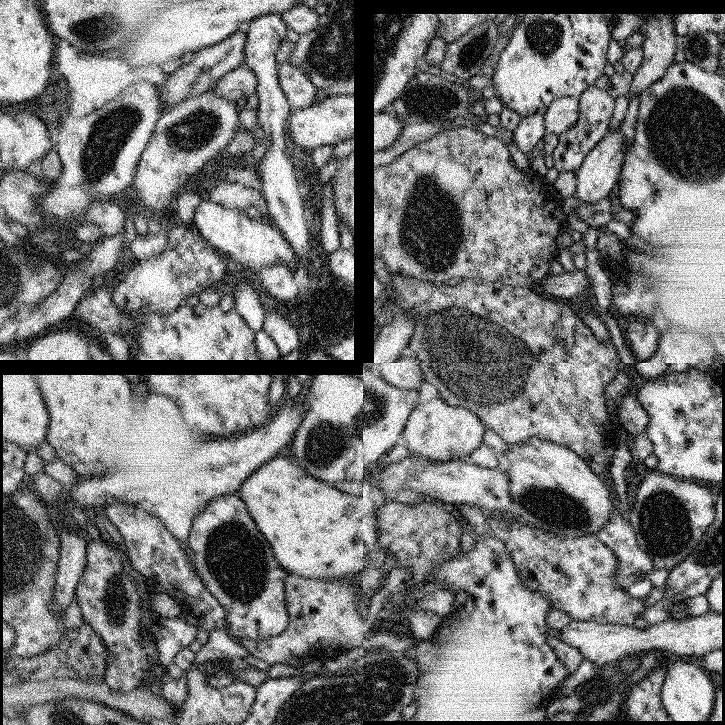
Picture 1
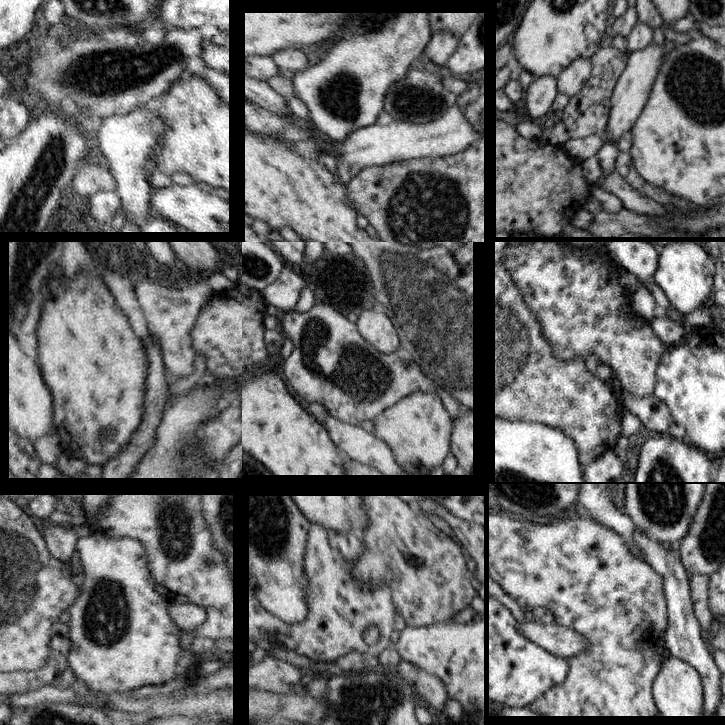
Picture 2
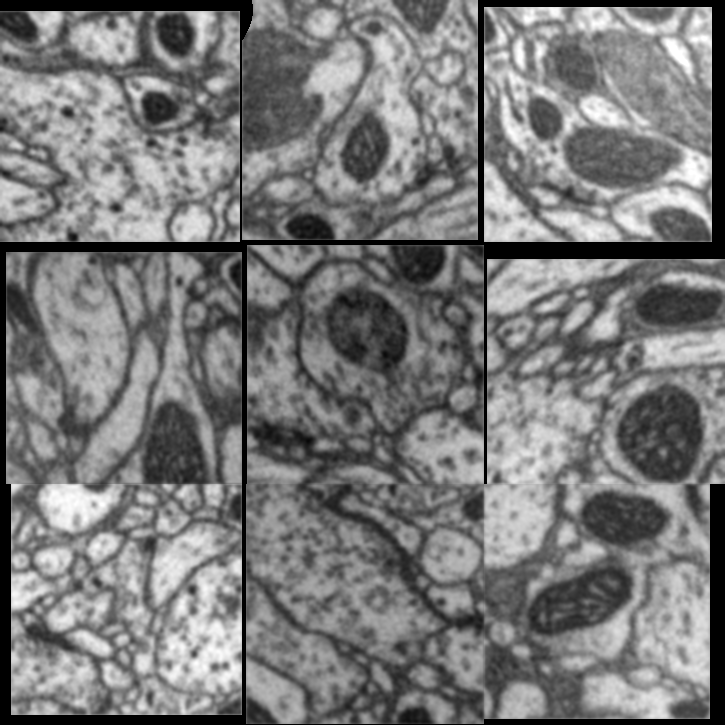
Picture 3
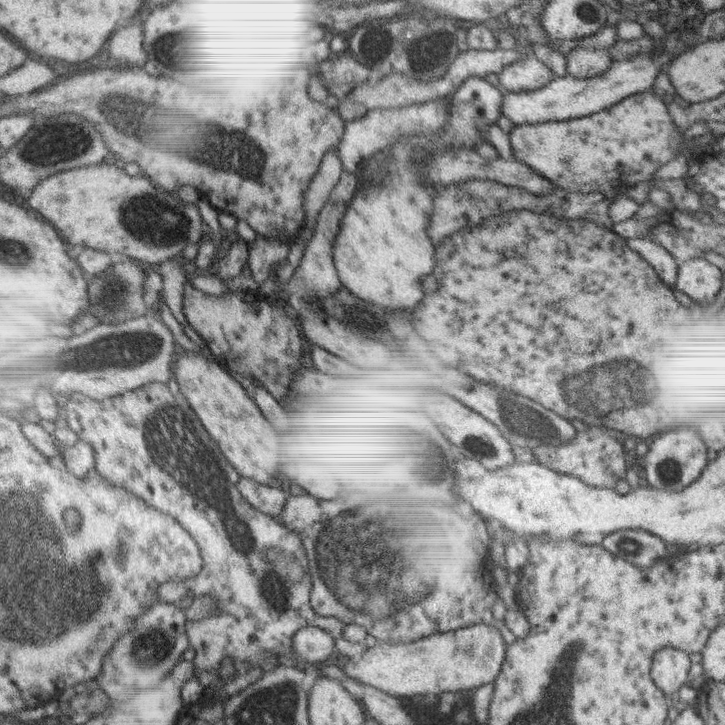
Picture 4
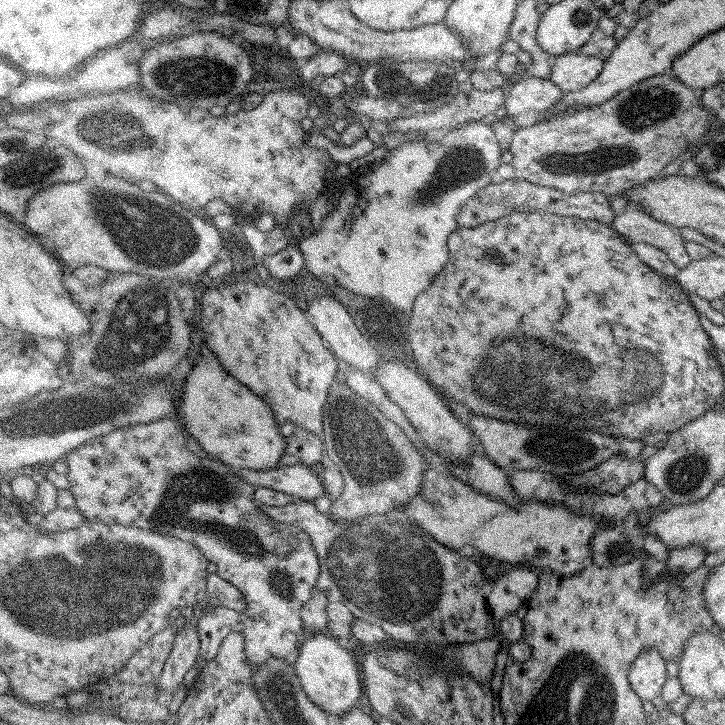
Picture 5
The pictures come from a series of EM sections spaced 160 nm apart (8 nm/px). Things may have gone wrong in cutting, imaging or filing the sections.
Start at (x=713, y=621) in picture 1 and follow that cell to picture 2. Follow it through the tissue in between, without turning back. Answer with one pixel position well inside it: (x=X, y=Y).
(x=565, y=643)

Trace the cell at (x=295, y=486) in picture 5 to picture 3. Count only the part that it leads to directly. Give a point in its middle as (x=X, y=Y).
(x=589, y=233)

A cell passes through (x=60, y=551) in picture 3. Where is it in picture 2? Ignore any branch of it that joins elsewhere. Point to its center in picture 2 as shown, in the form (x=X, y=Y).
(x=541, y=93)

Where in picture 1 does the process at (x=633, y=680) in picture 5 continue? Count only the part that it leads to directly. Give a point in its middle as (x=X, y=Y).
(x=688, y=692)

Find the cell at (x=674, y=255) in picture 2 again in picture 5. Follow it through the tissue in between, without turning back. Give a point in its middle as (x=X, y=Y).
(x=708, y=277)

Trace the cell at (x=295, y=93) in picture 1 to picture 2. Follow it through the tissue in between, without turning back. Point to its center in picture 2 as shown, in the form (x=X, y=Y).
(x=215, y=56)

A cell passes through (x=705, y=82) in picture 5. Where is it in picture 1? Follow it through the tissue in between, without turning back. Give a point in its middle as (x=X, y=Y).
(x=601, y=173)

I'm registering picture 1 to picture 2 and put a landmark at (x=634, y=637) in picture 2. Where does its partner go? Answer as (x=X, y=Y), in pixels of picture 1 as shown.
(x=639, y=633)

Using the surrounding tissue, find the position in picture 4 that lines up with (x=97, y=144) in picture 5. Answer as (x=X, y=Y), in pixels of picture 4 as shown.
(x=109, y=122)

